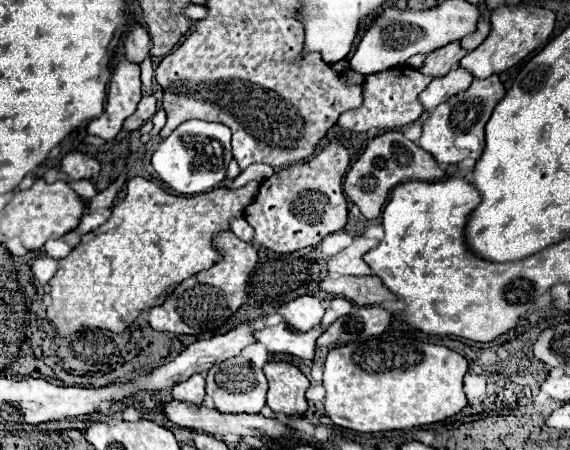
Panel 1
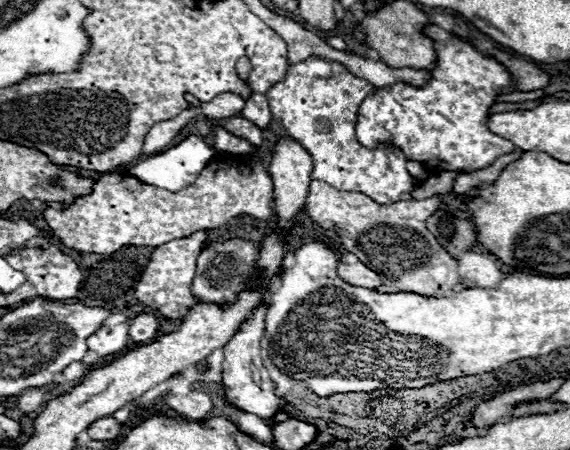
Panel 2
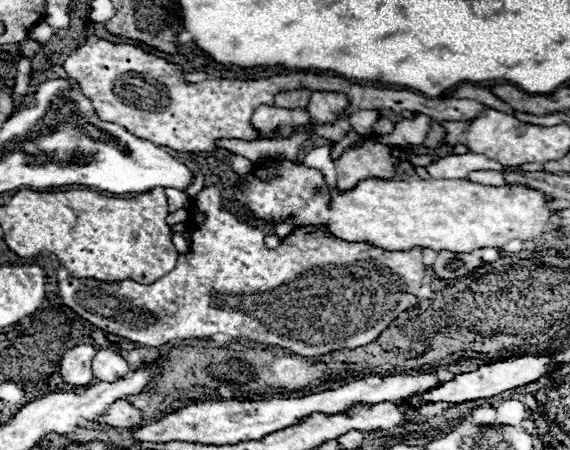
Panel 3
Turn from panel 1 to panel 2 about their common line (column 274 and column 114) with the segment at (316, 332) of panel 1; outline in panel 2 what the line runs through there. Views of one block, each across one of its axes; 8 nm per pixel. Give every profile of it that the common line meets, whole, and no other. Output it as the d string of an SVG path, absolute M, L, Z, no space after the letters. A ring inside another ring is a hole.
M116 324L116 326L102 326L96 334L88 338L88 350L92 350L98 356L116 354L128 344L128 324Z

